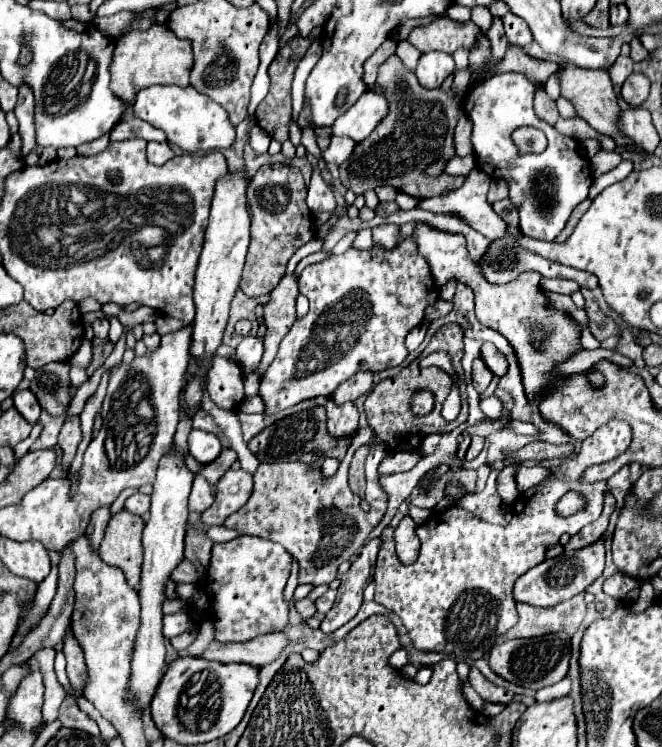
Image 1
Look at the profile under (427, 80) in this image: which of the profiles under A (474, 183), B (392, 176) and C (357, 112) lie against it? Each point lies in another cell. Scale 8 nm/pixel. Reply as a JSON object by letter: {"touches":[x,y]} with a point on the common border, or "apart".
{"A":"apart","B":{"touches":[423,85]},"C":"apart"}

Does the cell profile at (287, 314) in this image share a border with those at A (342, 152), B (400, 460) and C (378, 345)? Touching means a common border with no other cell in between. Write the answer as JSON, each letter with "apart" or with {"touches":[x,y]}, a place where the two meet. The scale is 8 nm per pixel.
{"A":"apart","B":"apart","C":{"touches":[278,347]}}

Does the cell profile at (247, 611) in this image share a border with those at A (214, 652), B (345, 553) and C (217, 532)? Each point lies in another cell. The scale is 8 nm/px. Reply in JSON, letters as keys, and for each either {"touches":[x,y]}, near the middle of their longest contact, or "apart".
{"A":{"touches":[246,639]},"B":{"touches":[270,539]},"C":{"touches":[225,541]}}

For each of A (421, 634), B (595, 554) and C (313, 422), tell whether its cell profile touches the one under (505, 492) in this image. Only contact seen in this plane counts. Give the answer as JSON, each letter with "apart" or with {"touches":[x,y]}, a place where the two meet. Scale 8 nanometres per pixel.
{"A":{"touches":[516,499]},"B":"apart","C":"apart"}

